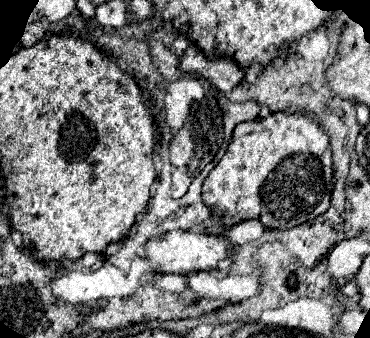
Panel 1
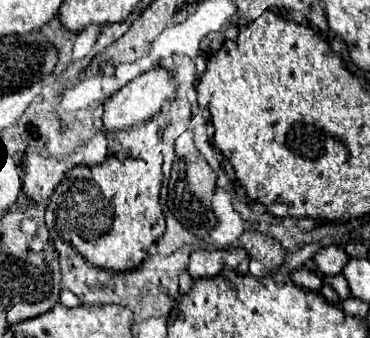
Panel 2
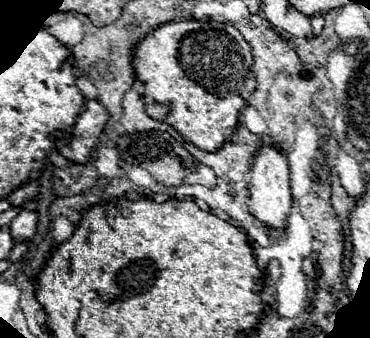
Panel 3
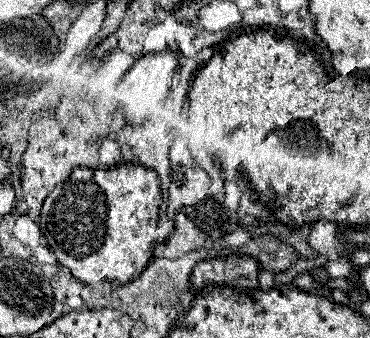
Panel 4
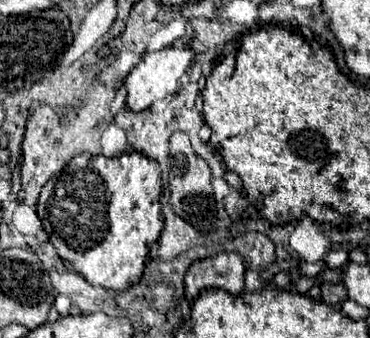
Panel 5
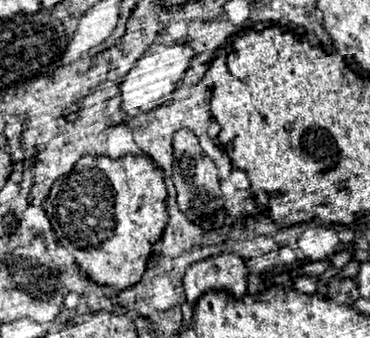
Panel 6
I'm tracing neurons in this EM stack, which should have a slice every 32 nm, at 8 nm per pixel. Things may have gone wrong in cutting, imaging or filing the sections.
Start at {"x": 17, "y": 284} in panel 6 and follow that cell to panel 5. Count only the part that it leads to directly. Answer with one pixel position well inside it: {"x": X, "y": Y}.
{"x": 14, "y": 289}

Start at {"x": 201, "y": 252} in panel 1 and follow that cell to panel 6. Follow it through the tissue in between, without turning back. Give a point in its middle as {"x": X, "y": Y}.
{"x": 154, "y": 76}

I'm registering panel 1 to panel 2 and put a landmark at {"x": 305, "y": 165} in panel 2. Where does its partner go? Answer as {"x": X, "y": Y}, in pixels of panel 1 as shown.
{"x": 88, "y": 111}

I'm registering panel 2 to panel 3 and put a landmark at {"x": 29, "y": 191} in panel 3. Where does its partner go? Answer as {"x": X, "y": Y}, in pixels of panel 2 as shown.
{"x": 298, "y": 276}

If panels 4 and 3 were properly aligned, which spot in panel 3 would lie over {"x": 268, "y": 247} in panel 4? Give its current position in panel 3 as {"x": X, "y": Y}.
{"x": 83, "y": 178}

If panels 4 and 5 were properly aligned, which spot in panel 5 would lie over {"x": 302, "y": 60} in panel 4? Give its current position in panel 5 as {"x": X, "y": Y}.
{"x": 314, "y": 59}

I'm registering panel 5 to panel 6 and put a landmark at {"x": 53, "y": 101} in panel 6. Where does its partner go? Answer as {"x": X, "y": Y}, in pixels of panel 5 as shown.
{"x": 60, "y": 95}

